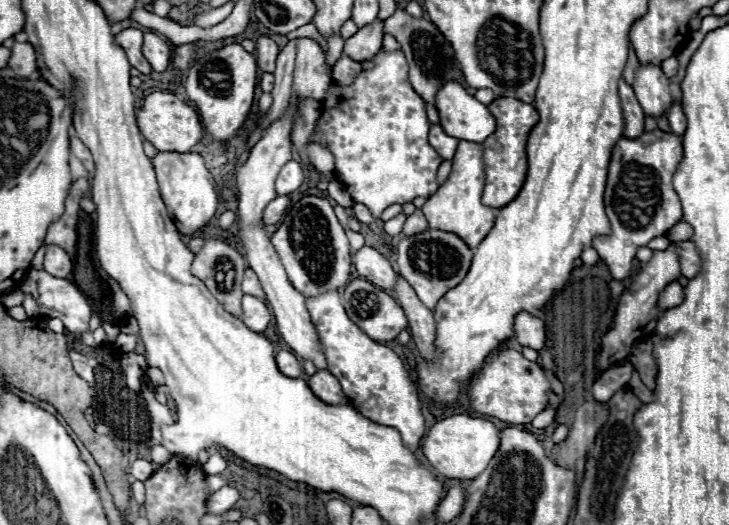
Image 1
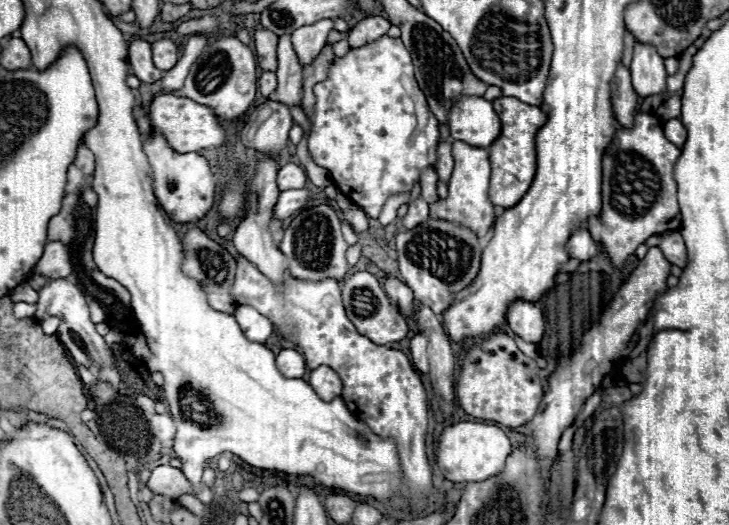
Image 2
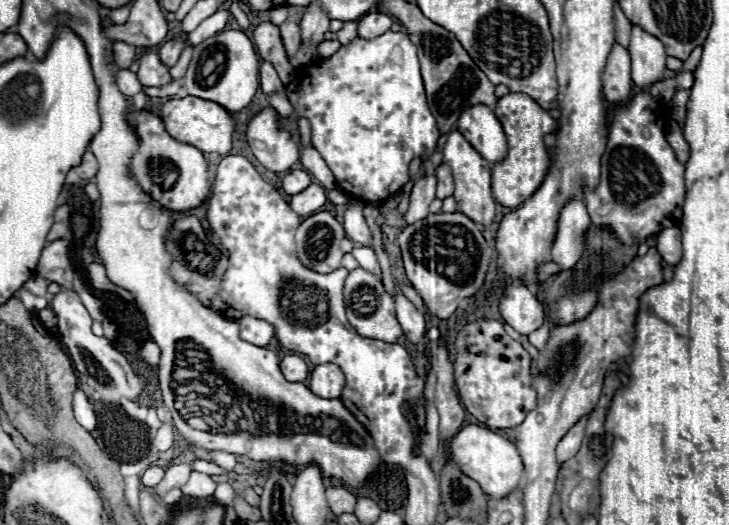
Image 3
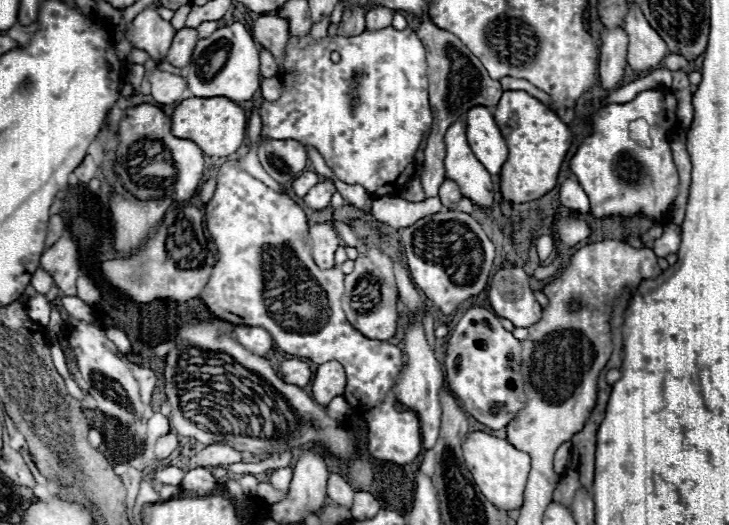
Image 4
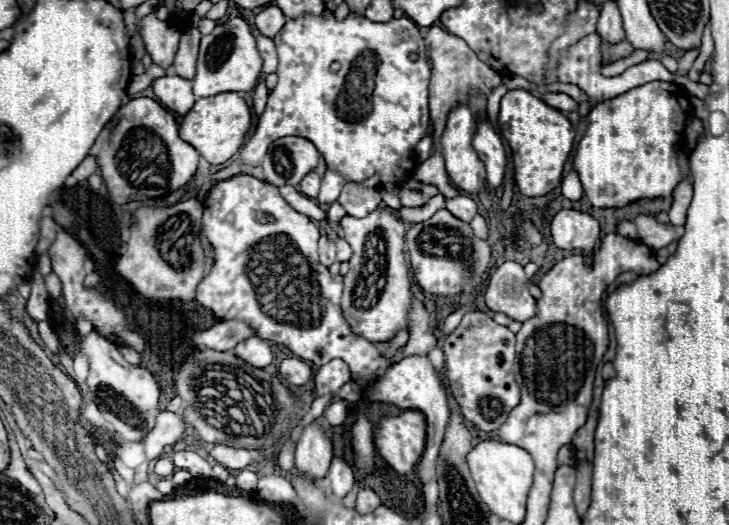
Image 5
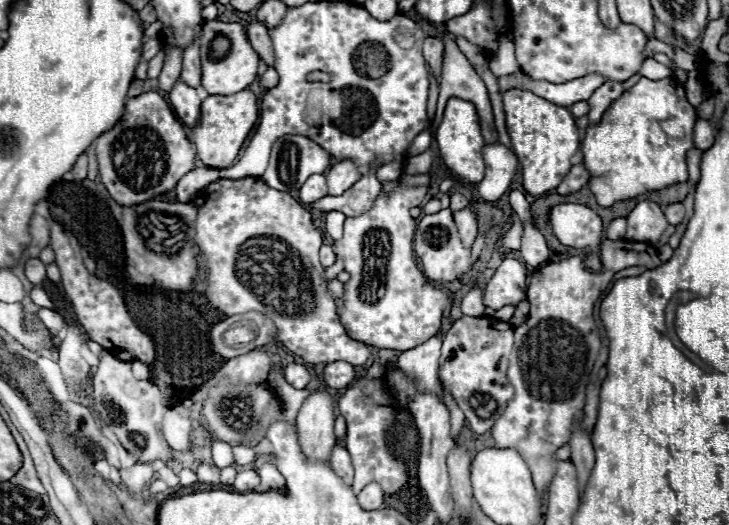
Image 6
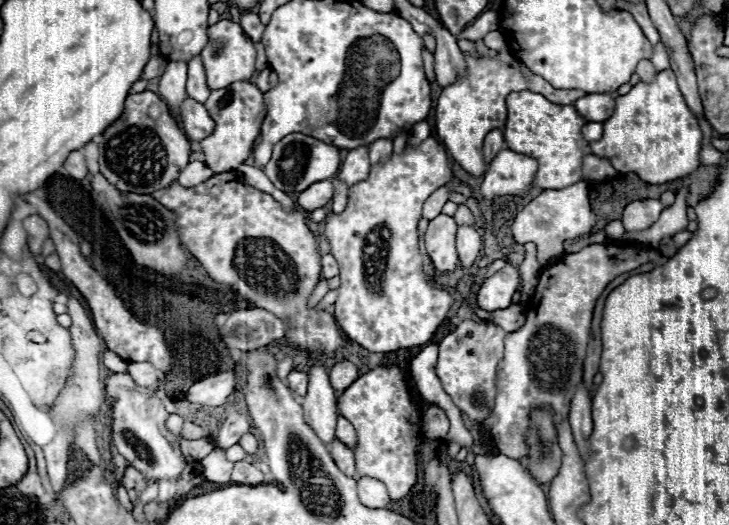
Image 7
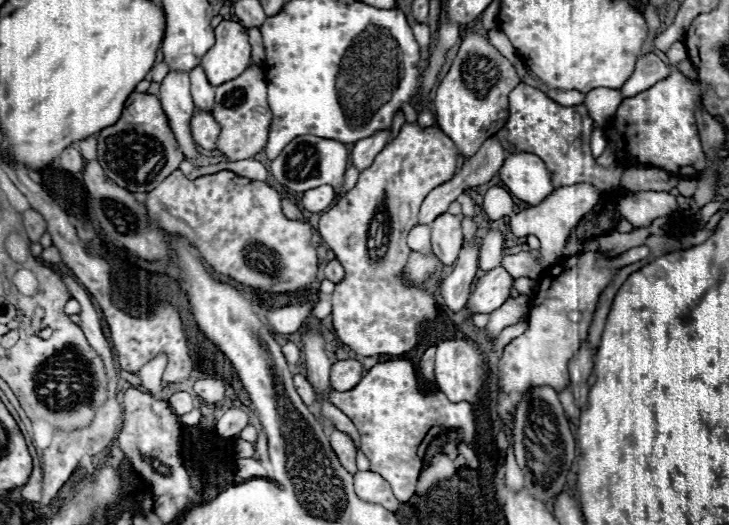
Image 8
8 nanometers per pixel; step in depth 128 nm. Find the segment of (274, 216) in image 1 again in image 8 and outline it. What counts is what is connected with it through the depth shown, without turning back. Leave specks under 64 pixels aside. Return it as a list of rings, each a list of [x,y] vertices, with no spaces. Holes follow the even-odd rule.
[[[382,130],[370,138],[358,140],[358,144],[354,144],[352,152],[350,152],[350,162],[352,166],[356,166],[360,172],[364,168],[368,168],[368,164],[372,164],[372,160],[376,158],[376,154],[386,146],[386,138],[388,138],[390,130]]]

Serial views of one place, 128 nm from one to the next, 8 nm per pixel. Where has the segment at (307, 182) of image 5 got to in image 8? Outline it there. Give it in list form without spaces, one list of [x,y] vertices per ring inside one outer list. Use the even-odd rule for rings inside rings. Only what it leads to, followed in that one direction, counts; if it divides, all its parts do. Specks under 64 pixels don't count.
[[[318,186],[302,196],[302,206],[308,212],[324,212],[334,202],[334,188],[332,186]]]

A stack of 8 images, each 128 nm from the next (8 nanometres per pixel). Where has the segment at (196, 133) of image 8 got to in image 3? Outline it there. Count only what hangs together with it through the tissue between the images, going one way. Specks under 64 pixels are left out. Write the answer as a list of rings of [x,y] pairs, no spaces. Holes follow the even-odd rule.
[[[148,48],[146,52],[142,52],[138,62],[140,62],[140,68],[136,74],[144,86],[164,86],[172,80],[168,66],[160,64],[160,58],[154,48]]]

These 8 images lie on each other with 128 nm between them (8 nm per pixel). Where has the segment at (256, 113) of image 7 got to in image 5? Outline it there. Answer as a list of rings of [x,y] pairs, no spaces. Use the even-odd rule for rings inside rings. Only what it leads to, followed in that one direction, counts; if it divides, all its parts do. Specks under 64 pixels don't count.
[[[224,92],[196,100],[190,112],[184,114],[182,118],[180,138],[192,144],[200,152],[200,156],[204,156],[210,164],[224,164],[244,144],[244,136],[250,130],[250,124],[252,124],[252,114],[248,104],[236,92]]]

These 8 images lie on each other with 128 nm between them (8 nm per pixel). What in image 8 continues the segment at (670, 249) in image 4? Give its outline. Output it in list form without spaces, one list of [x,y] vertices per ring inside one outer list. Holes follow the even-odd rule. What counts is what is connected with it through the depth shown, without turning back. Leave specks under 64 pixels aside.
[[[628,192],[620,200],[618,210],[632,224],[632,228],[642,228],[656,218],[676,212],[678,204],[668,192]]]

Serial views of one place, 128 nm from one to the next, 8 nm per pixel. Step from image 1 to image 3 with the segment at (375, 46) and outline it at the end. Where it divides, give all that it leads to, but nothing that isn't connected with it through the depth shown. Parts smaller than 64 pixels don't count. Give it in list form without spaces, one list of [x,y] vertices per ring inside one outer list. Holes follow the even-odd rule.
[[[366,14],[358,20],[358,38],[376,38],[384,32],[388,32],[392,26],[392,18],[386,14]]]

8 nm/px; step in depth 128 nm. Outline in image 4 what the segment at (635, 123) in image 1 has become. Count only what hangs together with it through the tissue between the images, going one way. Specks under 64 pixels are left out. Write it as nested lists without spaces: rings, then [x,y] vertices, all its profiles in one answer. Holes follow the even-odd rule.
[[[622,28],[600,32],[600,84],[604,90],[612,92],[624,78],[628,54],[628,36]]]

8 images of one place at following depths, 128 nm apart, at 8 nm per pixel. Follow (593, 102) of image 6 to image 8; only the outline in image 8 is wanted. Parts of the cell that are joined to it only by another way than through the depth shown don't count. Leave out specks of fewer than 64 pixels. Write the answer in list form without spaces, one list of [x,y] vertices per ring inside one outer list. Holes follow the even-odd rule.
[[[594,126],[594,130],[592,130],[592,136],[590,136],[590,148],[592,148],[594,158],[598,158],[598,156],[604,152],[604,148],[606,148],[604,132],[602,132],[600,126]]]

